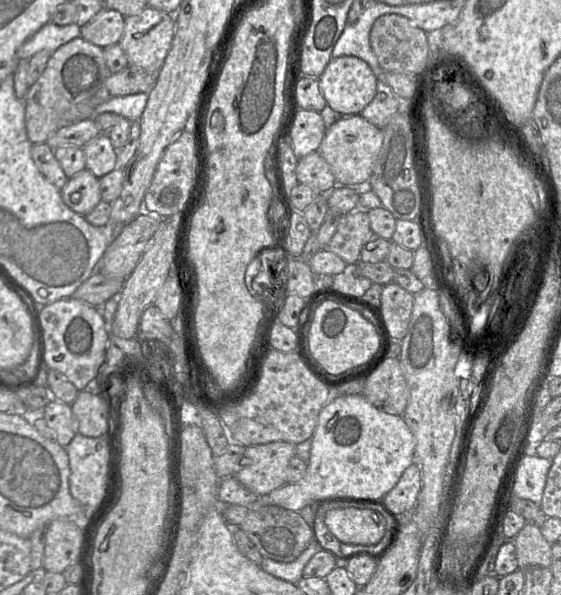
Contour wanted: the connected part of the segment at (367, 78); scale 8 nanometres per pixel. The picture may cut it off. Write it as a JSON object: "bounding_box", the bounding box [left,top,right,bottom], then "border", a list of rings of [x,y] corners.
{"bounding_box":[319,56,377,114],"border":[[[355,56],[331,58],[319,77],[319,87],[326,101],[334,111],[340,114],[360,114],[376,95],[377,76],[370,66]]]}

